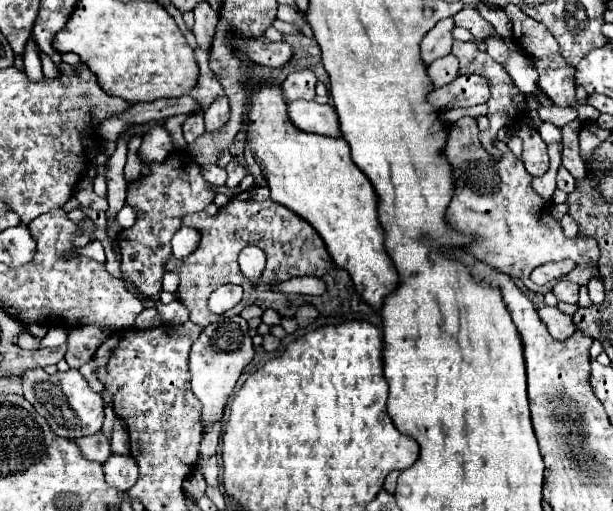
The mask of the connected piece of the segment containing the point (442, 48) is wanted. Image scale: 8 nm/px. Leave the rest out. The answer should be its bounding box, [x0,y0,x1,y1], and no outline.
[421,18,455,64]

